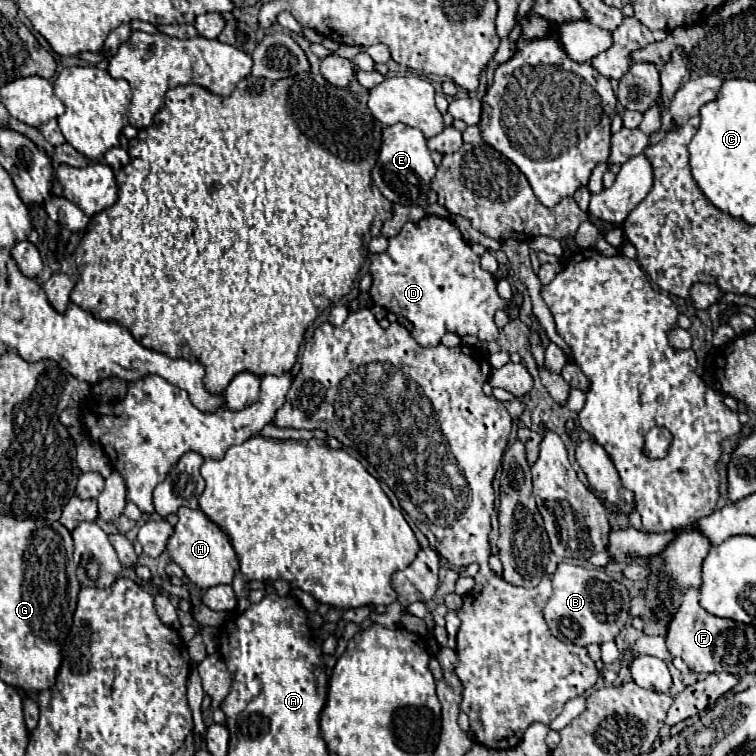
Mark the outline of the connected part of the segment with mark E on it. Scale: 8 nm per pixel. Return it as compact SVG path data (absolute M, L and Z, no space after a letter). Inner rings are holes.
M403 123L383 129L379 159L371 173L373 183L379 187L383 197L387 197L391 203L397 203L397 205L427 207L429 197L431 197L431 179L435 177L435 171L437 171L437 167L431 159L427 139L423 137L423 133L419 129L407 127Z

